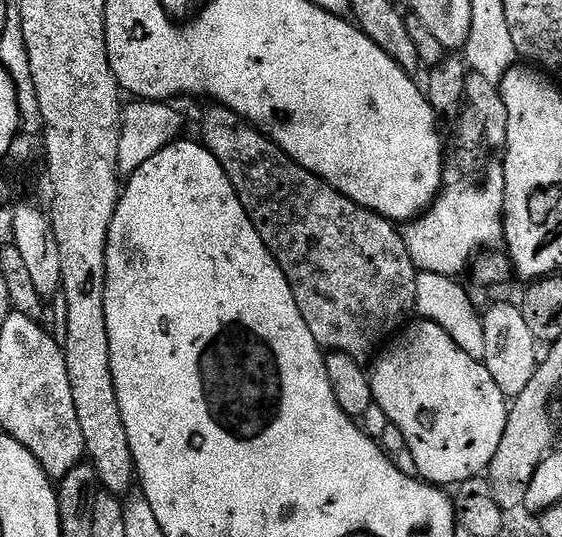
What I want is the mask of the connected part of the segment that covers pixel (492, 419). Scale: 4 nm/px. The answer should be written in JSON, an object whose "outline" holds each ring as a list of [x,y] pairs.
{"outline":[[[424,319],[414,322],[413,326],[410,324],[388,346],[390,349],[385,354],[382,352],[372,362],[374,365],[373,369],[371,365],[369,382],[373,403],[383,409],[389,423],[403,431],[407,457],[413,460],[413,465],[417,468],[416,476],[438,487],[455,487],[467,479],[482,476],[488,470],[491,459],[495,459],[495,451],[499,451],[499,443],[503,440],[503,427],[507,427],[510,402],[503,391],[499,391],[495,379],[491,379],[491,371],[487,371],[484,361],[471,359],[459,347],[459,343],[455,343],[455,339],[443,331],[443,327]]]}

